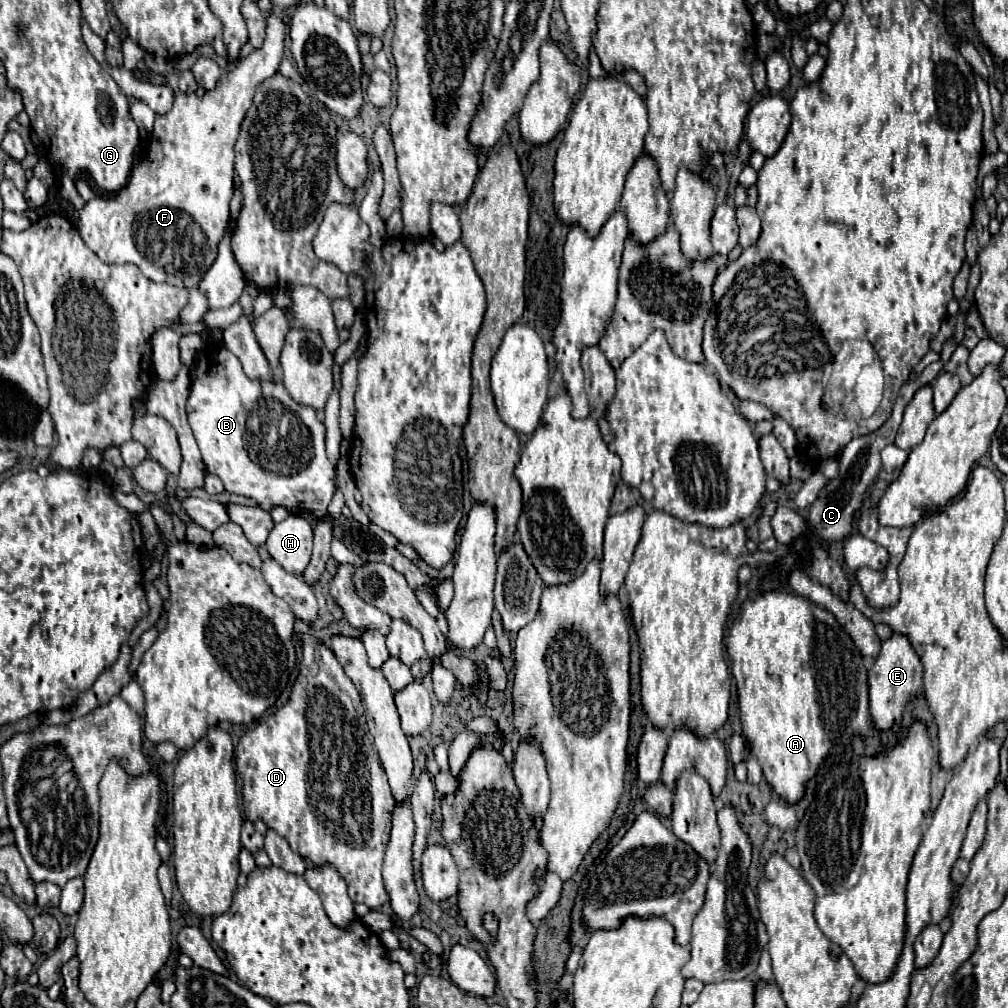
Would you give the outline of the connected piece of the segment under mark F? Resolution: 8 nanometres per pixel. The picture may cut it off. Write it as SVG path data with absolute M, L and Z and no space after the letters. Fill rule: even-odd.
M272 11L266 17L266 35L262 47L254 49L248 57L238 61L226 79L218 81L218 85L212 91L206 91L202 97L196 93L178 93L174 107L164 115L156 115L149 159L140 161L132 169L128 185L118 193L100 195L98 199L88 201L86 207L78 211L80 215L74 225L84 243L104 263L134 263L148 279L158 283L170 283L184 289L198 285L208 267L212 267L216 261L218 243L224 237L230 221L230 199L234 193L234 143L238 139L240 123L252 105L252 95L258 83L278 71L284 57L286 39L288 25L276 11Z

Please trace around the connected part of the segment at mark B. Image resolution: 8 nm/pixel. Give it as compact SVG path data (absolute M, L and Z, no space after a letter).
M228 349L202 353L192 371L186 413L206 463L206 471L220 477L226 491L252 497L266 511L272 511L272 507L286 507L292 513L312 513L316 517L324 515L334 495L334 467L326 457L324 445L326 429L324 423L316 417L316 411L296 403L280 381L270 383L248 379L238 357Z

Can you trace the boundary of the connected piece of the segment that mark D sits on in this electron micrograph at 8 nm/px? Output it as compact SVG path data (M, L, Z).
M298 633L296 637L298 637L300 649L302 649L302 663L300 663L300 673L298 673L296 681L292 685L290 699L280 709L276 709L270 717L260 721L254 729L248 729L240 737L238 747L236 747L236 771L242 779L242 805L244 805L248 819L252 819L252 821L262 819L270 829L274 829L278 835L282 835L296 853L306 857L312 865L322 865L326 861L332 863L338 869L338 873L344 877L346 887L348 887L348 895L354 903L364 903L370 909L378 909L384 903L388 903L388 893L386 893L384 883L382 883L382 859L384 859L384 849L386 849L386 843L388 843L388 837L390 837L390 817L392 817L392 809L394 809L392 791L388 787L384 767L382 767L382 763L376 755L376 747L368 739L368 725L366 725L364 709L362 709L360 695L358 695L358 689L354 687L352 679L348 679L348 675L340 667L338 659L334 657L334 651L326 643L322 643L320 639L316 639L308 633Z

